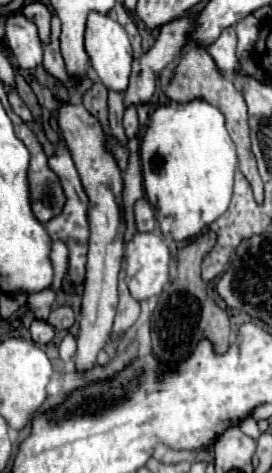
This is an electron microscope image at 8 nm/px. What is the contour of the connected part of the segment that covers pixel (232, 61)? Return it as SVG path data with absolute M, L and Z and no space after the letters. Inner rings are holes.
M225 28L221 32L221 36L209 46L209 54L215 60L219 74L231 76L235 72L235 68L239 64L235 48L237 48L237 36L235 36L233 28Z

